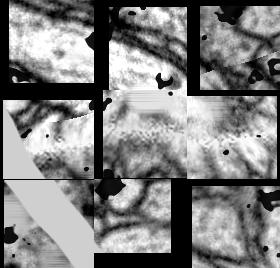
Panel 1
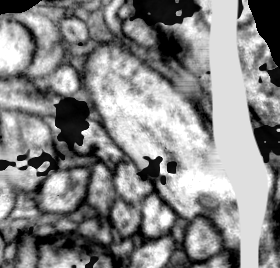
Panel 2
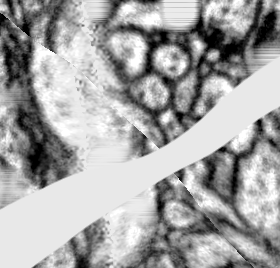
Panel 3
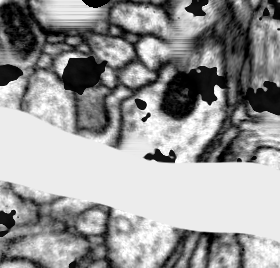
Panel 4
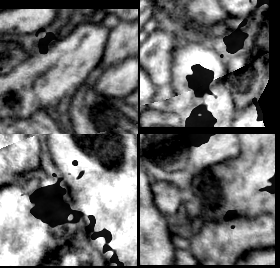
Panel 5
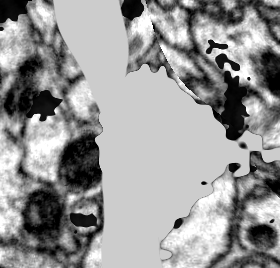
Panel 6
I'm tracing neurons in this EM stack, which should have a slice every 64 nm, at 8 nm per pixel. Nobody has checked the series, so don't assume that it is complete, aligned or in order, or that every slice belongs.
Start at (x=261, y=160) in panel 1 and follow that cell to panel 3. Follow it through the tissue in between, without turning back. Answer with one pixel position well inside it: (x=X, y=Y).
(x=177, y=213)

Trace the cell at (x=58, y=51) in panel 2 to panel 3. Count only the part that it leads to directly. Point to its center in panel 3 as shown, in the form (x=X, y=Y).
(x=202, y=253)

